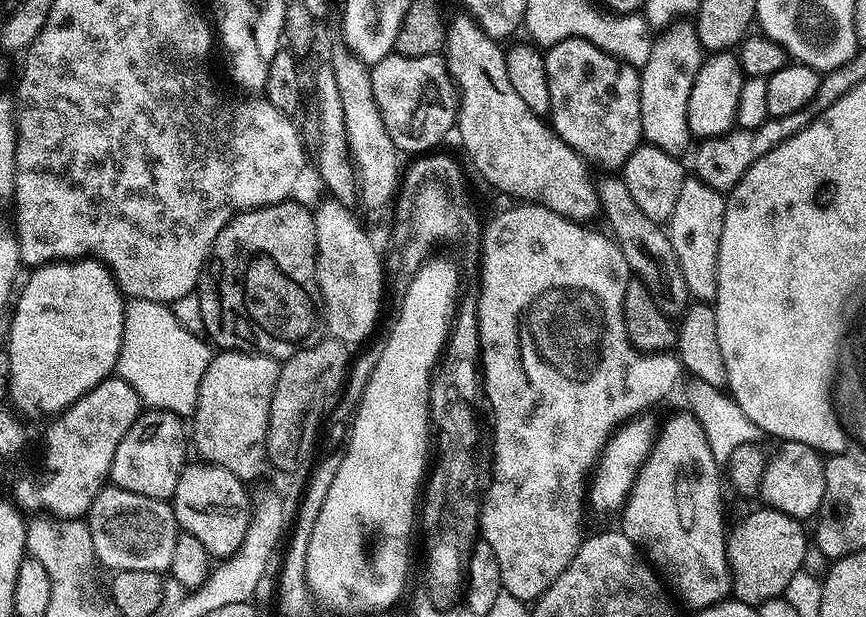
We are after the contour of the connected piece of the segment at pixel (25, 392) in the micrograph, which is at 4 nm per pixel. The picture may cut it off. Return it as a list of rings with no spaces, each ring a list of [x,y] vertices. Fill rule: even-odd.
[[[96,258],[54,260],[33,272],[10,312],[8,394],[20,396],[22,411],[52,418],[116,372],[126,297],[111,269]]]

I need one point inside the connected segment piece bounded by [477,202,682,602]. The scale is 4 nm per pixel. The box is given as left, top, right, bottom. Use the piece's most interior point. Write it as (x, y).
(555, 353)

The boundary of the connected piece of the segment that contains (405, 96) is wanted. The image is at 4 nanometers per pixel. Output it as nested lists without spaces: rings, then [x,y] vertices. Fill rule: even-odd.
[[[391,55],[382,58],[382,62],[371,65],[372,85],[374,86],[374,102],[378,102],[378,110],[382,114],[382,122],[386,122],[386,134],[394,142],[401,153],[428,154],[444,140],[448,131],[458,124],[458,93],[448,73],[448,63],[443,55],[410,58],[409,56]]]

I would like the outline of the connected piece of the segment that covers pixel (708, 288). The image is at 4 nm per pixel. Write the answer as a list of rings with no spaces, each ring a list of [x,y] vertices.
[[[686,178],[674,214],[666,222],[666,231],[674,254],[678,254],[678,266],[682,266],[682,278],[686,278],[688,295],[698,302],[712,302],[718,290],[718,250],[722,242],[722,226],[726,222],[725,193],[714,190],[701,180]]]

